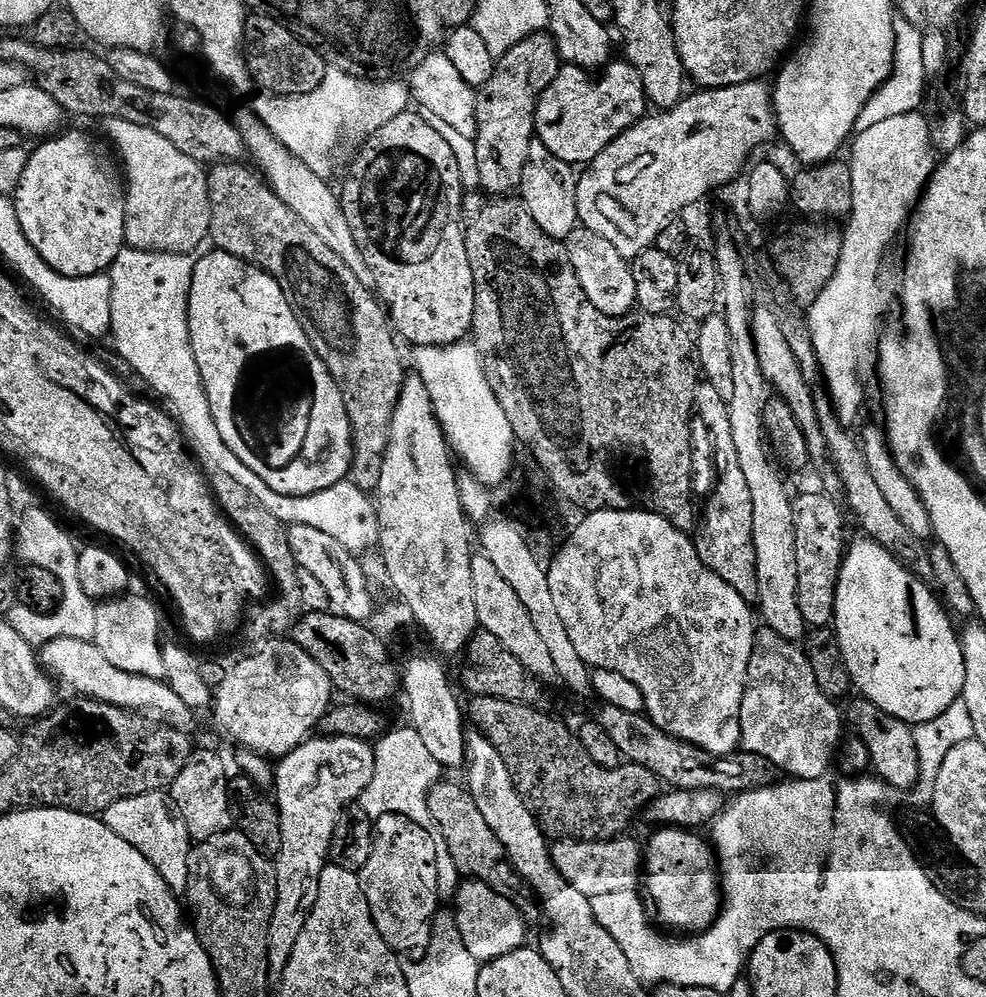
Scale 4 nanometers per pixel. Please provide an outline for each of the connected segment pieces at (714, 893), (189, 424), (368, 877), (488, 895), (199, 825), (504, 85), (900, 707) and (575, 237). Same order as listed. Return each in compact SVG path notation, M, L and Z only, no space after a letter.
M660 826L653 832L656 833L649 838L648 844L646 840L644 872L647 873L646 884L648 880L646 896L654 909L655 919L676 934L706 931L719 916L722 903L718 861L713 845L687 828Z
M207 239L199 244L194 252L183 252L182 254L146 252L127 246L120 251L118 258L114 258L110 269L112 277L112 301L110 302L112 331L110 340L116 343L117 354L162 399L169 400L172 403L173 410L180 415L181 426L188 431L188 436L192 439L193 446L204 455L202 456L203 459L208 462L214 462L223 473L230 474L234 481L250 490L250 493L254 494L254 498L266 510L270 510L270 514L280 519L284 525L314 526L314 530L323 530L325 534L330 534L330 538L338 538L338 542L342 542L342 546L346 546L346 550L357 554L363 554L367 548L375 549L380 543L380 523L378 522L376 505L373 497L369 493L362 491L358 486L354 486L351 479L346 479L341 484L330 486L330 490L310 494L306 498L283 496L274 490L270 490L270 486L266 486L266 482L262 482L262 478L258 478L258 474L254 474L254 470L246 467L236 457L234 450L230 450L230 446L226 446L222 434L218 434L216 416L210 414L210 402L206 398L206 390L200 377L198 362L194 358L194 350L190 342L190 326L188 325L188 299L190 298L190 286L194 278L194 270L198 266L200 258L210 254L213 250L214 245L211 239Z
M381 816L375 821L376 837L370 862L358 873L360 885L364 887L366 902L378 926L378 934L401 958L415 962L426 954L432 941L432 919L435 918L442 901L438 894L438 854L434 850L434 838L427 828L410 822L405 816Z
M479 882L461 883L460 889L456 891L454 911L456 925L462 934L462 942L466 942L466 950L470 950L470 954L474 954L476 960L481 962L497 960L525 947L524 916L505 896L498 894L490 886Z
M200 747L193 751L186 766L182 766L182 774L174 778L170 799L186 822L186 830L193 841L209 840L223 832L233 831L232 803L228 797L229 779L230 773L223 758L208 748Z
M548 34L527 36L495 61L490 78L476 93L476 176L489 196L515 193L530 154L536 130L536 104L560 73L562 61L556 41Z
M859 539L847 545L836 591L834 631L842 646L842 658L846 658L855 691L860 691L857 693L863 699L874 702L878 710L886 710L886 714L894 714L894 718L913 726L930 722L930 718L938 718L946 706L961 699L966 682L961 633L952 625L953 617L941 597L925 581L906 570L906 566L878 546L878 542Z
M577 226L568 235L566 247L570 262L574 262L574 274L578 274L578 282L582 282L586 298L594 302L596 309L607 316L624 318L637 307L632 265L625 256L618 254L618 250L614 250L614 246L610 246L610 242L606 242L606 238L602 238L602 234Z

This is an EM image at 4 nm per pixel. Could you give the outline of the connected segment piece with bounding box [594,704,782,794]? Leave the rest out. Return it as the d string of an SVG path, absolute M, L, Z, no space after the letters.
M604 704L601 712L594 716L596 723L601 724L610 734L614 746L618 746L621 757L629 764L646 766L672 790L714 790L725 794L753 792L759 788L771 788L781 783L782 773L762 754L737 750L725 756L715 756L690 742L682 742L663 732L644 712L618 710L618 706Z

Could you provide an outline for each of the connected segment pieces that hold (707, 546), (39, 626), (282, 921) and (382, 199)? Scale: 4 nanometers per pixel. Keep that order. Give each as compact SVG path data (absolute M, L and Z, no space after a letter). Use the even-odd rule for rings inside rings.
M701 382L696 385L696 402L694 405L695 415L704 423L704 428L708 431L708 436L712 439L712 448L716 451L716 489L712 492L712 497L708 500L708 505L702 508L702 526L697 527L694 533L694 543L698 550L698 558L726 586L734 586L738 594L747 604L753 606L759 605L758 598L758 574L756 573L756 551L754 550L754 498L750 498L750 486L746 483L746 478L742 475L742 466L738 466L738 450L734 446L734 437L730 426L730 410L728 402L714 390L714 386L707 382Z
M32 508L24 517L19 517L14 532L14 548L24 559L25 565L33 564L42 570L50 570L62 582L64 597L62 606L56 612L44 616L27 606L17 607L14 613L15 623L22 638L33 646L43 646L55 640L91 640L94 641L94 614L97 601L91 600L80 581L80 552L72 541L72 536L51 516L40 508Z
M317 735L283 757L274 768L274 803L280 809L280 829L282 830L282 846L274 858L276 865L276 905L274 918L270 922L268 935L268 974L278 978L286 970L286 962L290 962L290 954L294 954L294 946L302 934L302 926L306 926L306 918L310 918L310 910L314 910L314 902L318 898L318 882L322 878L322 870L329 863L328 851L334 838L334 826L340 815L363 796L366 786L370 786L370 778L374 778L375 747L367 740L350 738L349 736Z
M409 110L398 114L398 118L390 118L390 122L386 122L386 126L382 126L373 136L369 136L363 141L364 149L357 154L356 161L353 162L352 169L349 170L348 177L344 180L344 192L342 188L339 197L340 205L344 207L346 214L346 222L350 222L350 230L354 230L354 242L358 242L358 250L364 252L366 266L370 266L372 271L372 284L378 293L381 305L387 311L393 329L401 337L404 335L416 348L444 348L448 344L461 343L471 333L472 319L474 318L474 294L476 293L474 274L470 270L470 262L466 254L462 223L466 187L464 188L463 182L460 181L460 164L456 161L455 150L452 149L451 142L453 143L453 141L427 115L415 111Z

